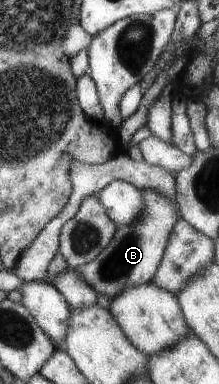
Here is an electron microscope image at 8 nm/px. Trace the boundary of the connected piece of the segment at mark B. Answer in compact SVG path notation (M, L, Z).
M141 188L141 192L143 192L141 202L145 206L141 218L133 220L131 224L127 222L119 226L111 242L103 248L95 260L77 267L77 274L87 282L87 286L91 286L97 292L96 296L115 298L119 291L124 292L127 288L150 282L161 264L173 227L181 218L176 200L169 200L161 196L161 192L151 188Z

